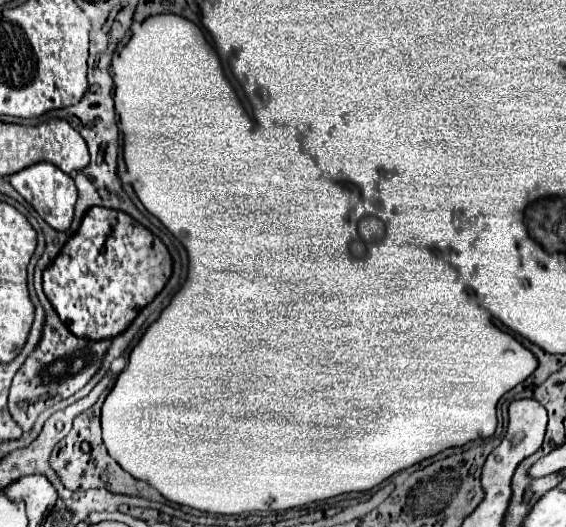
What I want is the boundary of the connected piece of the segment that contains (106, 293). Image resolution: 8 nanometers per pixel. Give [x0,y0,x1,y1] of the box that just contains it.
[43,207,173,339]

